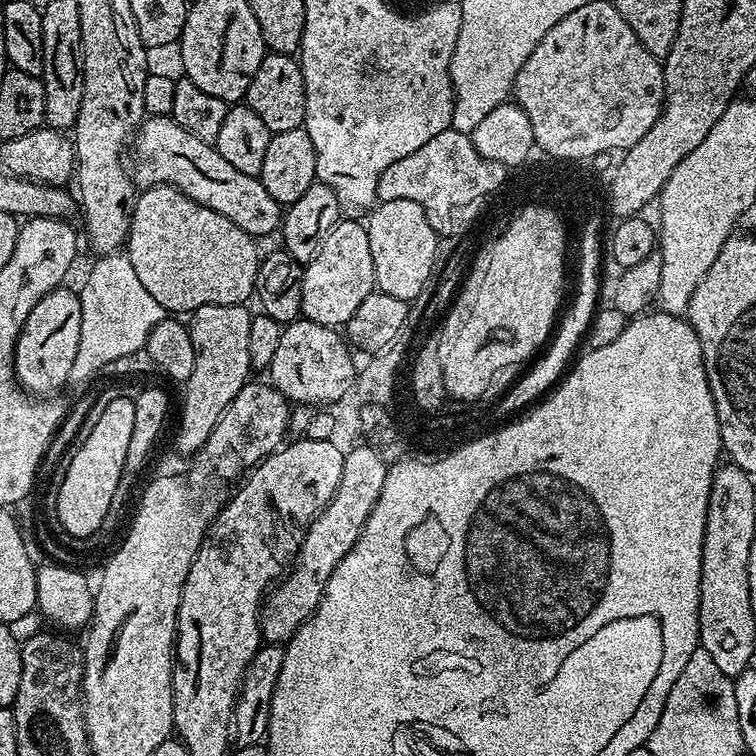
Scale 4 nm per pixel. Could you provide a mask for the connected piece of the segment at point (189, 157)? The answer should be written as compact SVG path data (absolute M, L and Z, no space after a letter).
M148 116L137 128L130 141L130 175L141 189L153 188L155 184L174 186L186 198L194 198L194 202L222 214L222 218L230 218L234 226L253 238L268 236L281 227L282 206L270 198L260 177L242 174L242 170L230 166L215 146L194 138L171 116Z

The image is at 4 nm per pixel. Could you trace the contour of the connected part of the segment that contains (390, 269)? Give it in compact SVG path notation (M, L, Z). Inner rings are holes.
M409 199L379 201L367 213L366 227L370 238L370 258L374 258L376 288L407 302L418 298L438 268L438 237L430 226L425 210L418 202L410 202Z

